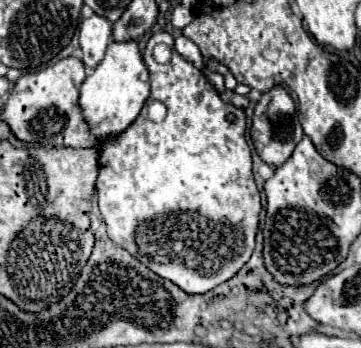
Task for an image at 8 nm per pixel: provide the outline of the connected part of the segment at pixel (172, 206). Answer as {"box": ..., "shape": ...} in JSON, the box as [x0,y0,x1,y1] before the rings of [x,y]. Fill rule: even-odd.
{"box":[96,32,260,294],"shape":[[[156,32],[150,36],[144,50],[144,64],[150,72],[150,96],[146,106],[128,132],[122,132],[116,140],[104,142],[98,156],[100,172],[96,190],[100,212],[108,226],[108,236],[138,262],[170,280],[186,294],[206,294],[236,276],[254,250],[260,194],[252,176],[252,156],[244,136],[246,116],[242,110],[226,104],[202,70],[176,52],[172,34]],[[158,42],[172,48],[172,58],[166,64],[158,64],[152,56]],[[154,100],[164,102],[168,108],[168,114],[160,124],[148,118],[148,104]],[[228,114],[234,114],[234,122],[228,120]]]}

